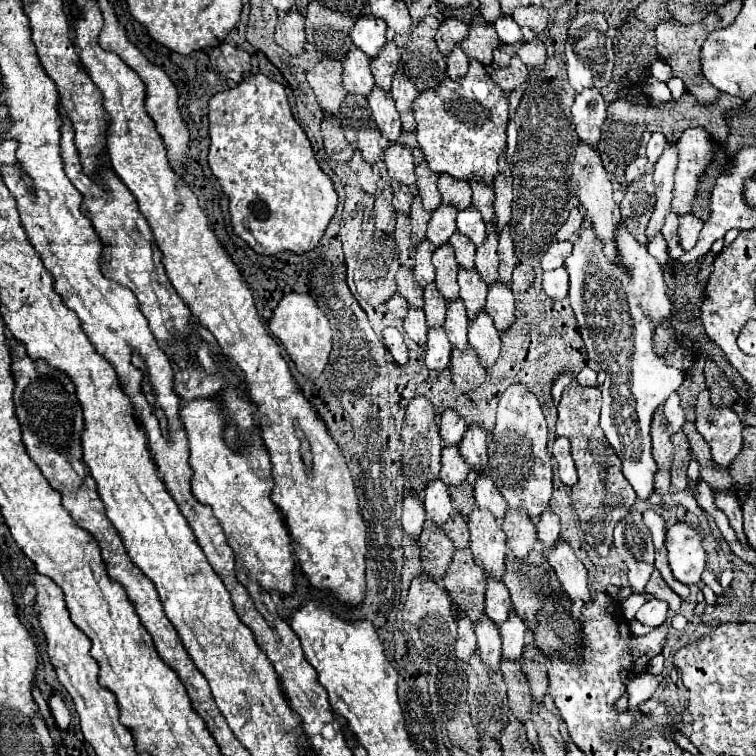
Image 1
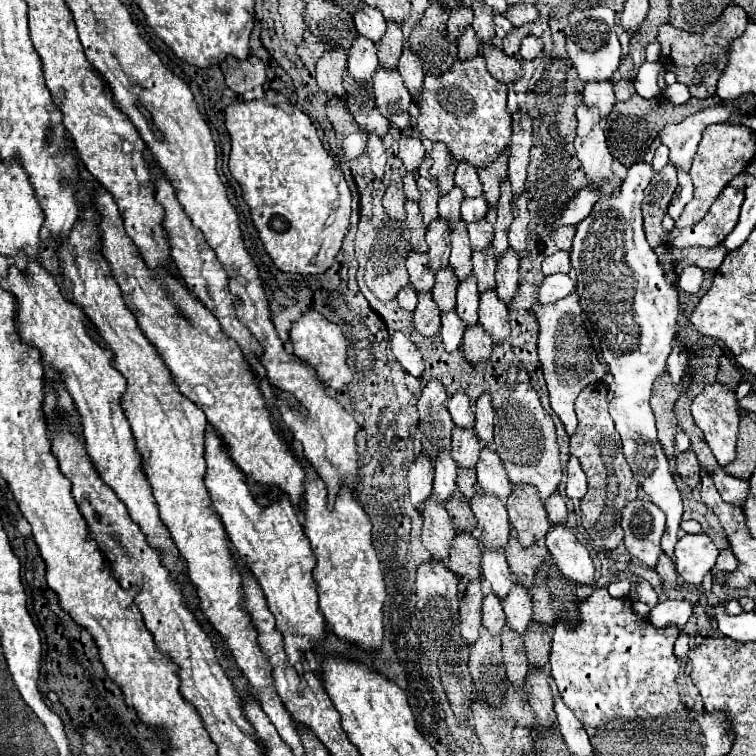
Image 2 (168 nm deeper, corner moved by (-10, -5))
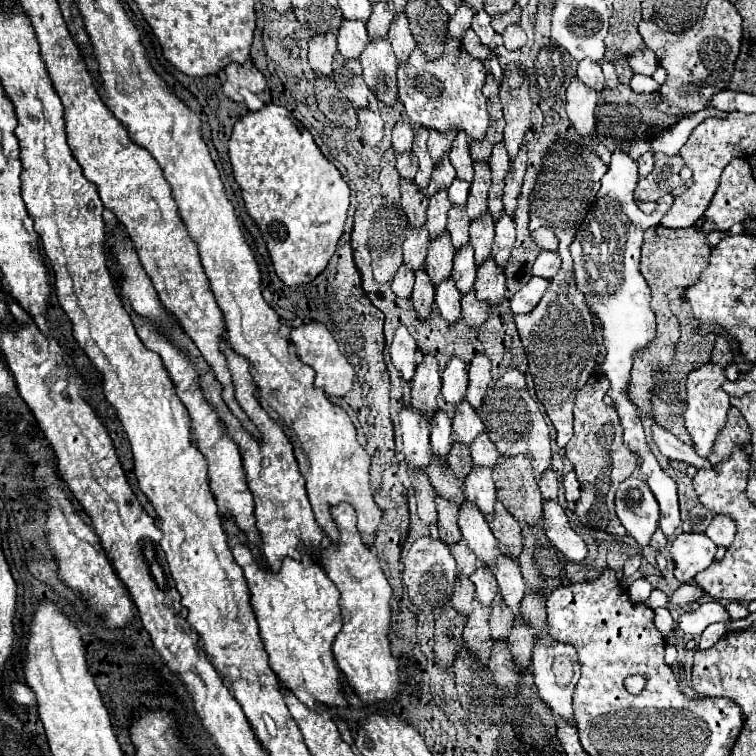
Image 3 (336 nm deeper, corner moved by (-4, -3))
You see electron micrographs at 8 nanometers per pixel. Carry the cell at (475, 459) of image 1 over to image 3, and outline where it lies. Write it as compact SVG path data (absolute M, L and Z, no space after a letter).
M476 356L470 364L468 376L470 376L470 382L468 382L466 400L470 402L470 406L480 410L482 398L488 390L488 382L490 382L490 360L486 356Z

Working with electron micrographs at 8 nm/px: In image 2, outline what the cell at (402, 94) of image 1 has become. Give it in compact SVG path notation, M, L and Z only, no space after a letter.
M404 46L404 50L402 50L398 70L400 70L410 94L416 96L420 92L420 84L424 80L424 70L422 70L422 62L416 58L416 54L412 54L412 50L408 46Z

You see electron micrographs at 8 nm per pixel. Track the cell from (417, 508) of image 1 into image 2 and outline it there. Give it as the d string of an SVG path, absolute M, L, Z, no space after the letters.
M426 454L414 456L408 468L408 486L410 486L410 500L412 504L420 510L424 500L432 494L432 480L434 480L434 470L432 470L432 460Z

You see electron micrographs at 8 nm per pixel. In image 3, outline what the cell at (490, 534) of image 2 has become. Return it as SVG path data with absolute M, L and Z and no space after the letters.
M472 466L470 476L466 476L466 480L464 480L464 498L466 498L466 502L474 502L474 506L480 508L480 512L486 520L494 518L496 486L494 486L490 468Z

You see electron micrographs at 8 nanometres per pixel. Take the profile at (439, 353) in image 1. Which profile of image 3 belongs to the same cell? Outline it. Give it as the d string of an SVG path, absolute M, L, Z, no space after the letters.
M452 278L444 280L436 288L436 308L438 308L440 316L444 320L448 320L448 324L456 324L456 320L460 318L460 304L458 304L460 298L462 298L462 294L456 290Z

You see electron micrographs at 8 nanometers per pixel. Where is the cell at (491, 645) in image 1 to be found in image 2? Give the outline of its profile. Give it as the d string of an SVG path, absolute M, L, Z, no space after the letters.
M488 592L484 596L484 602L482 602L482 624L488 630L492 630L492 634L500 634L504 624L506 624L506 616L504 616L504 610L502 610L502 600L494 592Z

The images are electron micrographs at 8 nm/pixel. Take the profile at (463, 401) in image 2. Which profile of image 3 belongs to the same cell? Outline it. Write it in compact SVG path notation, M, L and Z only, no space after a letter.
M452 358L442 372L444 402L452 406L460 404L466 396L466 388L468 388L468 366L462 360Z

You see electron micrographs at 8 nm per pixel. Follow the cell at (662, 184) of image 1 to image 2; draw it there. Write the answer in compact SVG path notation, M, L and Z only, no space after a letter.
M718 102L706 110L700 110L692 116L688 116L686 120L682 120L678 124L668 124L666 128L662 128L660 140L662 140L662 144L666 144L670 148L670 162L676 168L690 170L692 158L696 154L698 142L702 138L702 132L706 130L706 126L726 122L734 112L738 112L738 108L734 104L726 106L724 102Z

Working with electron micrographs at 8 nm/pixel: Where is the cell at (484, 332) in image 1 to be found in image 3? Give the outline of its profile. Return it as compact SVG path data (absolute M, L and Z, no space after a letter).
M488 258L482 266L478 266L474 292L478 300L486 302L488 306L496 306L504 296L504 270L494 264L492 258Z

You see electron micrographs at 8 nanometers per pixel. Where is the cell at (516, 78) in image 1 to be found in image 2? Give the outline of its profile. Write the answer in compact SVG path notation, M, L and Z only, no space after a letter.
M490 42L490 44L480 44L480 50L482 50L482 56L486 60L488 72L496 80L500 80L504 84L510 84L510 82L516 82L522 76L522 68L520 68L518 58L506 56L500 46Z

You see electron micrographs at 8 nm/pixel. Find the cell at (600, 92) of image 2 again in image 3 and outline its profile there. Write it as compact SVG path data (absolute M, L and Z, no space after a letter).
M582 60L582 64L578 64L578 78L586 86L590 86L590 88L594 88L598 92L602 92L606 88L604 86L604 74L602 74L600 64L594 64L590 60Z

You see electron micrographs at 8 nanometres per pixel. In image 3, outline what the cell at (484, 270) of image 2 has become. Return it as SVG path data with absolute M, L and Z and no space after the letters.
M484 212L480 220L470 224L470 246L474 248L476 266L482 266L482 262L488 260L492 240L494 240L494 220L490 218L490 212Z

